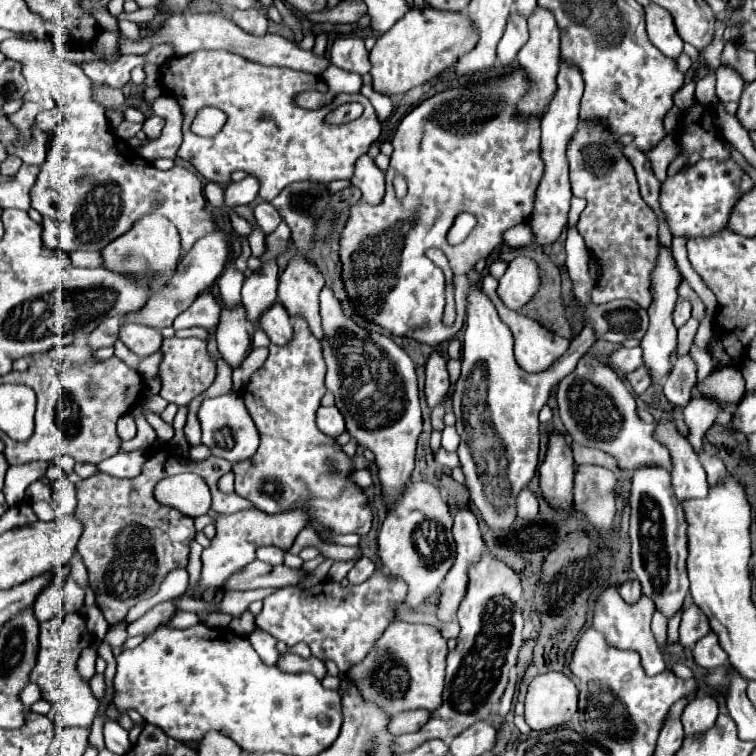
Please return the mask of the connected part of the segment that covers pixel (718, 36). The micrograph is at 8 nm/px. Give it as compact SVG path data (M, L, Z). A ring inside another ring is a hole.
M717 22L717 33L715 33L715 41L713 41L713 45L703 53L703 57L705 57L705 61L707 61L707 65L713 69L713 67L719 67L719 63L721 63L721 59L719 59L719 55L721 55L721 51L723 51L723 45L725 45L725 41L723 41L723 33L726 28L724 22Z

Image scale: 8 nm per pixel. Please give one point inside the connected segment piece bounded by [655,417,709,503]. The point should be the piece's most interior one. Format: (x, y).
(689, 479)

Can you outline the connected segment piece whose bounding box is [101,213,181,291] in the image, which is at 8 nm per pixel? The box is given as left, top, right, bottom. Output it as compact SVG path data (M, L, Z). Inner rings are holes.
M147 213L125 235L117 237L115 241L111 241L101 251L101 255L103 255L103 261L105 261L103 265L107 269L111 269L111 271L117 271L117 273L137 273L137 275L153 275L153 273L159 273L157 279L155 279L155 283L153 283L153 291L157 291L175 273L177 261L181 257L179 233L177 233L175 225L167 217L161 217L157 213Z

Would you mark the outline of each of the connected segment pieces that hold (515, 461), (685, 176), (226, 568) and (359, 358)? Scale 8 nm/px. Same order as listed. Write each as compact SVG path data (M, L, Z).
M477 285L471 287L467 295L467 327L463 333L463 357L461 357L461 375L455 383L453 393L453 413L457 417L457 433L461 435L459 443L459 461L465 473L465 483L471 493L471 501L475 509L481 513L483 523L489 529L511 529L513 521L517 519L517 495L527 483L533 479L537 463L539 463L539 411L549 399L551 389L569 375L579 357L591 349L591 345L597 341L597 335L591 327L583 327L583 331L571 341L571 347L567 353L553 363L551 369L543 373L527 373L523 371L515 357L513 357L513 335L509 327L499 319L495 305L481 293Z
M715 159L697 161L693 167L679 171L661 185L659 203L667 217L669 229L673 235L685 237L699 237L699 235L713 235L727 225L731 207L737 203L737 183L741 179L743 169L729 159L727 163L719 163Z
M247 509L247 511L237 511L231 515L217 515L215 517L215 529L217 535L211 539L211 545L203 549L201 561L203 561L203 571L199 577L199 595L205 593L205 587L221 587L233 573L239 573L245 565L256 559L255 550L261 545L291 545L291 541L297 537L297 533L305 527L307 517L301 513L303 509L293 509L277 515L263 513L259 509Z
M323 287L321 291L321 327L321 347L327 363L325 387L335 395L335 405L343 413L351 437L375 453L389 509L411 477L415 445L421 433L415 365L391 337L367 331L347 317L329 287Z

